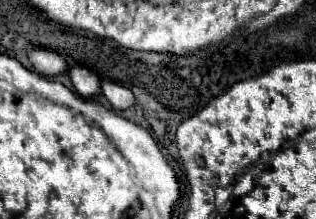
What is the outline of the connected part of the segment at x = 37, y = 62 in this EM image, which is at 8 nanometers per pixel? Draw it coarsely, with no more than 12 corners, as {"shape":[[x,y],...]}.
{"shape":[[44,48],[28,52],[34,70],[56,76],[66,62],[56,52]]}

